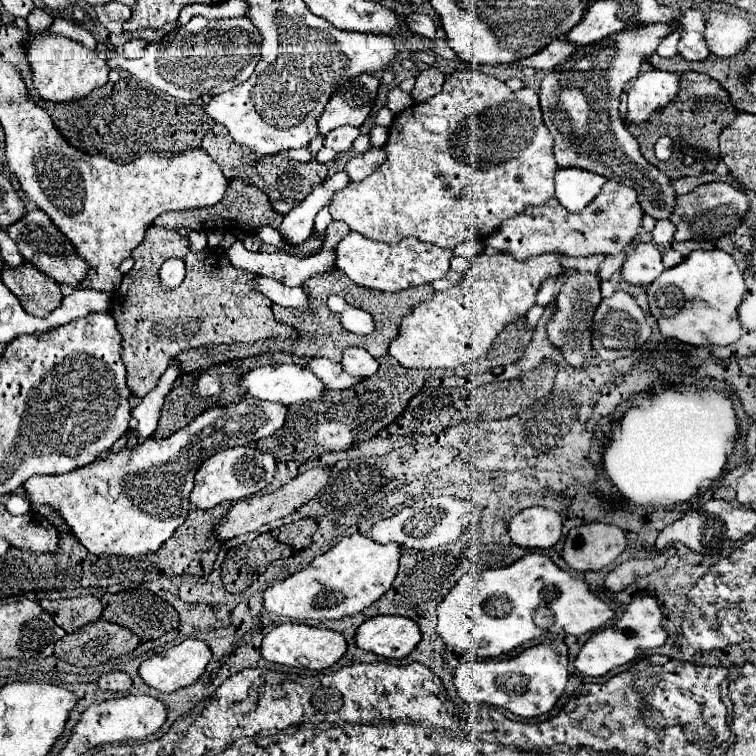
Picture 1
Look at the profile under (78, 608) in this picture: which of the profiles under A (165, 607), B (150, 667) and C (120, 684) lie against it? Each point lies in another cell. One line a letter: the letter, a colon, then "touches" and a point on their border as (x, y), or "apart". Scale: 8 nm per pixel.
A: touches (102, 607)
B: apart
C: apart

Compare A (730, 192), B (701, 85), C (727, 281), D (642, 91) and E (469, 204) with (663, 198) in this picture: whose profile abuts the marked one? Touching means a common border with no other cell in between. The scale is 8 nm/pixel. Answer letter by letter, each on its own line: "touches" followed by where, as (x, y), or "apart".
A: touches (672, 207)
B: touches (644, 155)
C: apart
D: touches (632, 81)
E: touches (548, 130)

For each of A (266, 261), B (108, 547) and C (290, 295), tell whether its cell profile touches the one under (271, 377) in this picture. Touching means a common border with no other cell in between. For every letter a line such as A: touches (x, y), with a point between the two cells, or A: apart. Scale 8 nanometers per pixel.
A: apart
B: touches (267, 400)
C: apart

